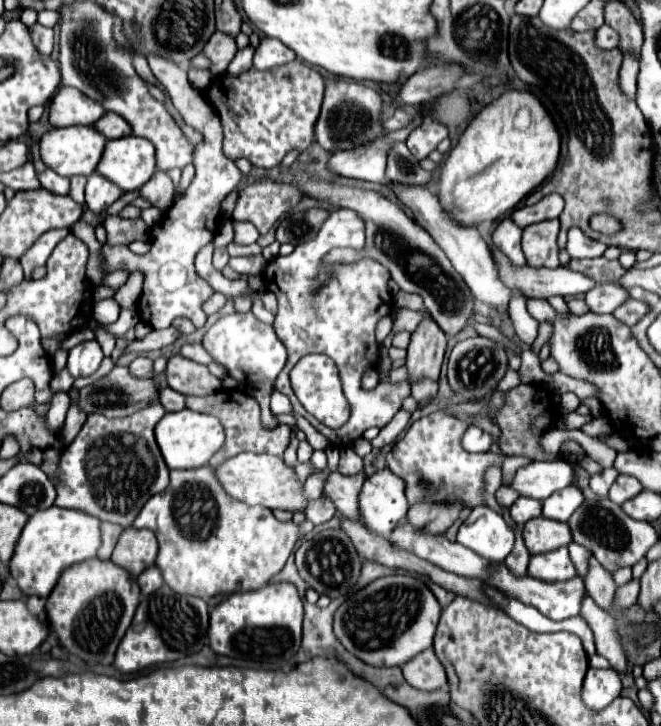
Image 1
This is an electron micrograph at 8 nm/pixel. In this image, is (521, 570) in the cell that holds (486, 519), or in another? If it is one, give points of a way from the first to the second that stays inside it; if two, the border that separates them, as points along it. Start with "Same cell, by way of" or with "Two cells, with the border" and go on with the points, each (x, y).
Two cells, with the border (504, 563), (505, 558), (509, 557), (509, 554), (511, 554), (511, 552), (513, 551), (515, 545), (514, 529)

